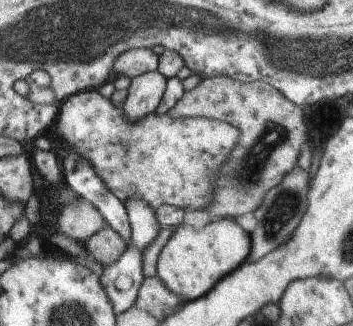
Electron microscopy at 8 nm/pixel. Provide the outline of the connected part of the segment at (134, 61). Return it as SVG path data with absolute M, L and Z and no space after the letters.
M154 48L129 49L115 59L114 71L132 79L149 71L156 71L160 67L160 56Z

